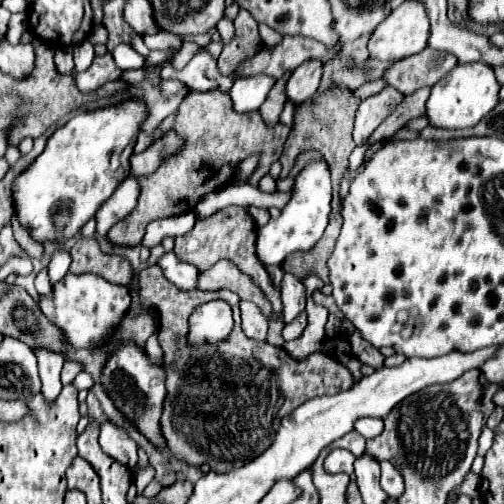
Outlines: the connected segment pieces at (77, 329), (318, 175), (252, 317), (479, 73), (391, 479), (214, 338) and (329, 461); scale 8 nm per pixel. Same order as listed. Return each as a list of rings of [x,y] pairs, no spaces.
[[[66,273],[66,277],[52,285],[50,295],[40,295],[40,309],[44,315],[62,329],[66,341],[80,349],[100,347],[106,339],[110,339],[114,327],[122,321],[126,311],[130,309],[130,291],[122,285],[106,283],[106,279],[94,273]]]
[[[314,161],[296,177],[294,197],[282,209],[280,217],[268,221],[264,227],[258,227],[256,231],[258,261],[264,265],[280,265],[286,255],[294,251],[312,249],[328,225],[330,201],[332,201],[332,185],[330,185],[328,165],[324,161]]]
[[[240,301],[240,315],[244,335],[256,341],[264,341],[268,331],[268,317],[264,317],[262,311],[250,301]]]
[[[458,63],[446,77],[442,77],[434,87],[426,103],[428,119],[434,127],[442,129],[462,129],[474,127],[484,115],[488,115],[498,103],[500,83],[496,81],[494,69],[486,63]]]
[[[380,463],[380,469],[382,469],[382,475],[380,475],[382,489],[388,493],[390,499],[398,499],[404,491],[402,475],[398,475],[398,469],[390,463]]]
[[[210,301],[190,317],[190,345],[218,343],[232,331],[232,309],[226,301]]]
[[[334,449],[324,459],[324,471],[326,473],[348,473],[348,475],[352,475],[352,465],[354,465],[354,455],[346,449]]]

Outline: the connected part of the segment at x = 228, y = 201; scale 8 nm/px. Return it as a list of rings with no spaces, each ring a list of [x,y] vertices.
[[[226,185],[222,191],[214,191],[214,195],[206,195],[206,199],[202,199],[202,203],[198,203],[198,207],[194,209],[196,217],[210,217],[212,213],[226,209],[230,205],[244,205],[244,207],[278,207],[282,209],[288,199],[292,197],[292,191],[286,193],[264,193],[258,187],[250,187],[250,185]]]

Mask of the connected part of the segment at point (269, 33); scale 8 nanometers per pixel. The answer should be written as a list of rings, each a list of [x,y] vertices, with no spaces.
[[[259,23],[258,29],[263,43],[268,47],[273,47],[282,40],[283,36],[266,24]]]

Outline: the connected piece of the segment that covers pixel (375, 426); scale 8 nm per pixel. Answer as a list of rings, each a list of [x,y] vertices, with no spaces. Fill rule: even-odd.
[[[360,419],[354,427],[356,427],[356,431],[362,433],[366,439],[374,439],[374,437],[378,437],[378,435],[382,433],[384,423],[382,423],[382,419]]]

